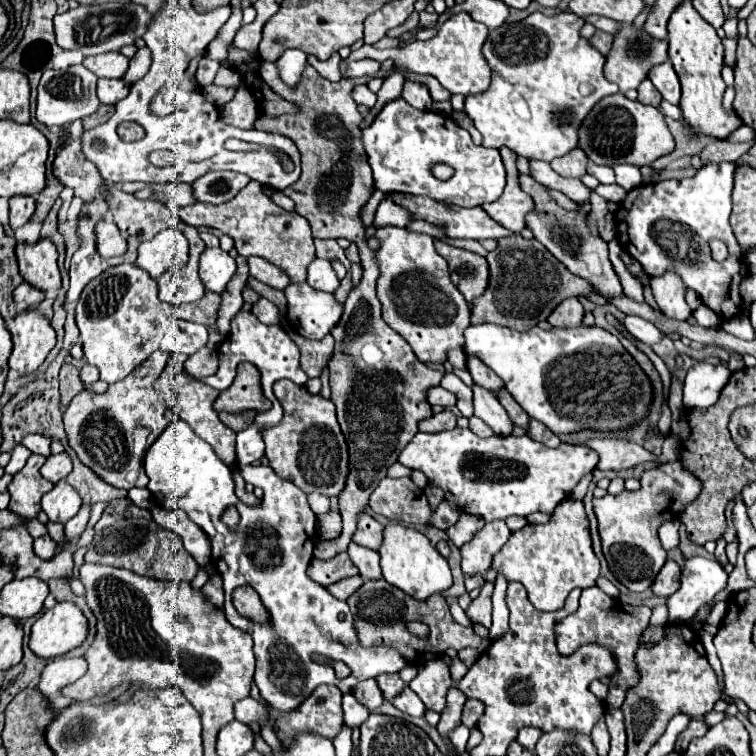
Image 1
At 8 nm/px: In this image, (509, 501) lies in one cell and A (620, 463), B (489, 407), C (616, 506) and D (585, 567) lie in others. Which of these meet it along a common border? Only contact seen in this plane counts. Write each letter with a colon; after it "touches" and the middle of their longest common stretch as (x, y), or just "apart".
A: touches (595, 451)
B: touches (503, 435)
C: apart
D: touches (559, 503)

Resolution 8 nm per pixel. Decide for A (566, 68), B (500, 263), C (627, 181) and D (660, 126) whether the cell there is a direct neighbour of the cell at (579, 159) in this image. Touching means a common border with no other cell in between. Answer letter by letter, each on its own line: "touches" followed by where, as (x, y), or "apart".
A: touches (564, 155)
B: apart
C: apart
D: touches (586, 153)

